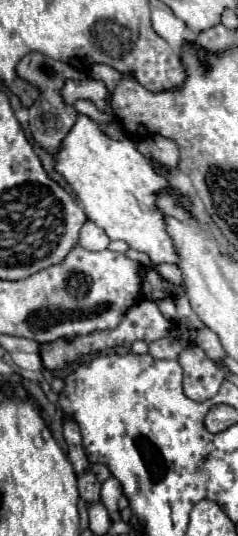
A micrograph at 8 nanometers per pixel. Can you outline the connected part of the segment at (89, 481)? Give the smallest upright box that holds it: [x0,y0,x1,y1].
[79,474,101,502]

